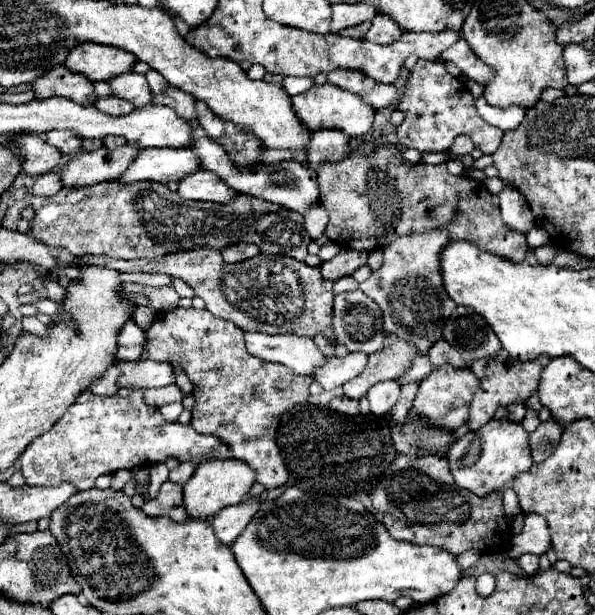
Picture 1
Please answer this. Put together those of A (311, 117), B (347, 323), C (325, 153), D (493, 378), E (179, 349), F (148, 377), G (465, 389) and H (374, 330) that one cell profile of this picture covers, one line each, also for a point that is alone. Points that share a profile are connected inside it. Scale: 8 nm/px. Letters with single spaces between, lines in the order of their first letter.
A
B H
C
D
E
F
G

